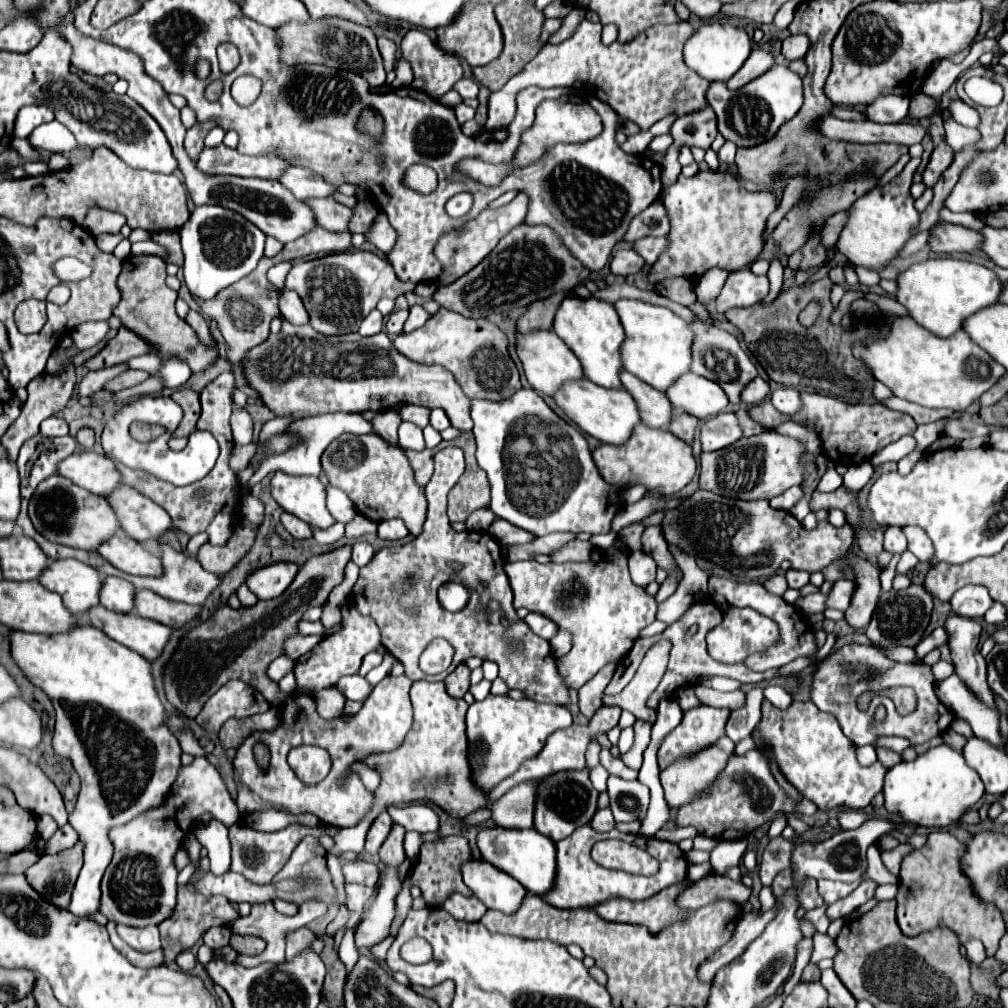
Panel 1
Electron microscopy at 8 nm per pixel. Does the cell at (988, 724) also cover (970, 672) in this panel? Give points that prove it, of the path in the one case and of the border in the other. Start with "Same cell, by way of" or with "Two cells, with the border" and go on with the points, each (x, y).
Two cells, with the border (954, 674), (960, 677), (964, 685), (976, 697), (979, 697), (980, 701), (984, 702), (984, 705), (997, 710)

